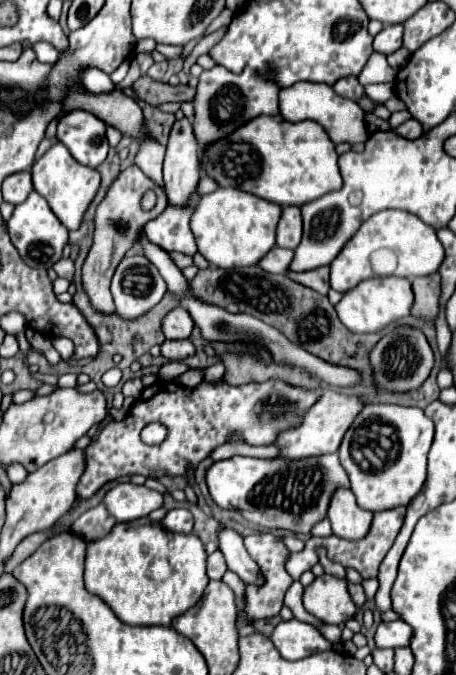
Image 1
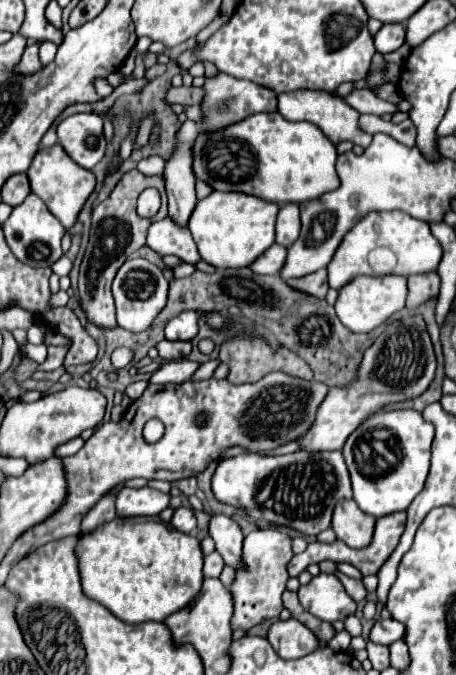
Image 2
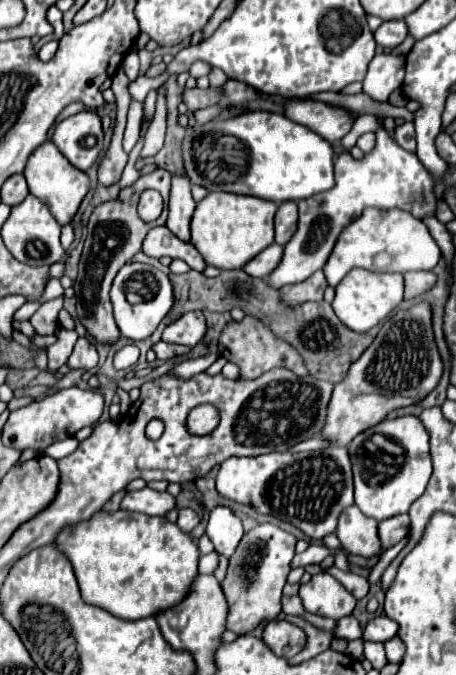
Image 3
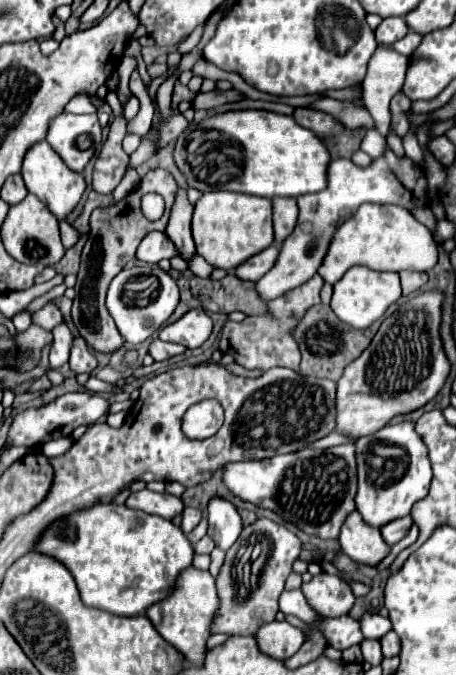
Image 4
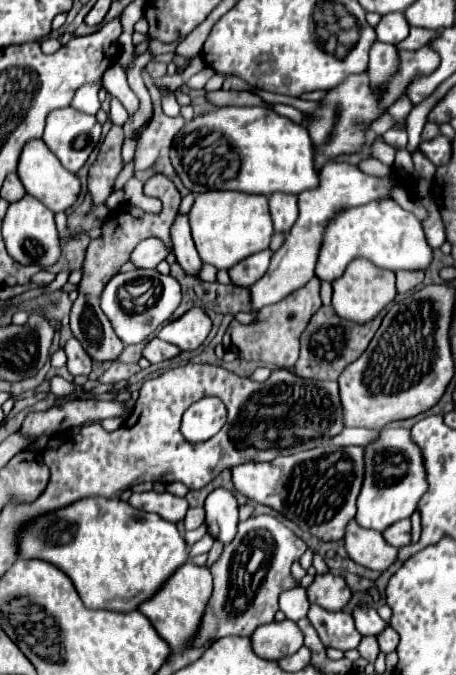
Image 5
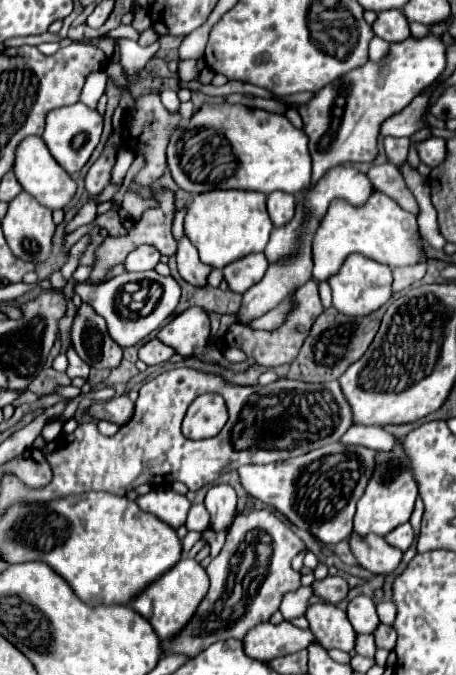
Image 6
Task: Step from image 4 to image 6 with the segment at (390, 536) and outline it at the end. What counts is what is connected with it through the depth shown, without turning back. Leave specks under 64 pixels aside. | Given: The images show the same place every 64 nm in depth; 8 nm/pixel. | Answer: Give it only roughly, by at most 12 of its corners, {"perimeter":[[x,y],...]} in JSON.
{"perimeter":[[408,522],[386,536],[390,546],[406,552],[414,542]]}

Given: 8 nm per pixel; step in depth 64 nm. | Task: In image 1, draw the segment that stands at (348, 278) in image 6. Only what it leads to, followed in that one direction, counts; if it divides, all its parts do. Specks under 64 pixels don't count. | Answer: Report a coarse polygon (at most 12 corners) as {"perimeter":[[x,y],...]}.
{"perimeter":[[370,278],[342,294],[340,322],[356,334],[408,316],[410,280]]}

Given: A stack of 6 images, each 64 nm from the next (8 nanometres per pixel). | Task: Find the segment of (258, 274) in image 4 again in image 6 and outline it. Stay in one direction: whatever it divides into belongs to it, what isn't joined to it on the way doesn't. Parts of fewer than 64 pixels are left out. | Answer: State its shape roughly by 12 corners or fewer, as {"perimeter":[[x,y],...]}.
{"perimeter":[[244,256],[222,268],[232,292],[244,294],[262,280],[268,260]]}

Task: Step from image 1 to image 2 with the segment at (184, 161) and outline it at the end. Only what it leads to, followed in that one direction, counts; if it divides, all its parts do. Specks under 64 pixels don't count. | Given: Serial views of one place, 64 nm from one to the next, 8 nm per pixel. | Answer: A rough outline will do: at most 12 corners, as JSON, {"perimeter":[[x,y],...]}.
{"perimeter":[[182,124],[166,162],[168,216],[186,226],[196,206],[192,142],[198,126]]}

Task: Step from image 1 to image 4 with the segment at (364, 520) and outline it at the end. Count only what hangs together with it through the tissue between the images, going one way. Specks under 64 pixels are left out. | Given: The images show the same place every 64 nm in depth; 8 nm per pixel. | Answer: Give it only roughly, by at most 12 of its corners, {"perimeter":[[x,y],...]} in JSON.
{"perimeter":[[358,512],[340,532],[344,554],[378,566],[390,554],[380,530]]}

